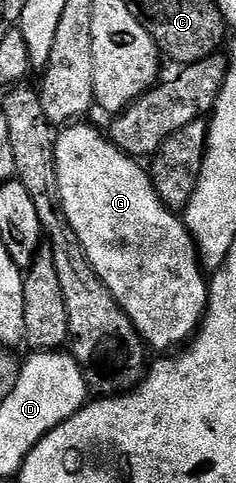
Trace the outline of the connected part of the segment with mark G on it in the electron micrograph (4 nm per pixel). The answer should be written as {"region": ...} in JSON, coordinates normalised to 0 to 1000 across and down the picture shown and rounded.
{"region":[[[314,253],[267,263],[250,271],[263,275],[250,282],[242,275],[225,292],[229,381],[254,445],[381,561],[466,605],[542,671],[551,663],[555,675],[619,702],[623,716],[657,720],[669,733],[767,723],[835,687],[873,650],[881,580],[839,545],[822,495],[784,462],[716,431],[691,429],[606,342],[597,348],[585,342],[597,337],[479,306],[436,280],[428,284],[390,259],[364,255]]]}

